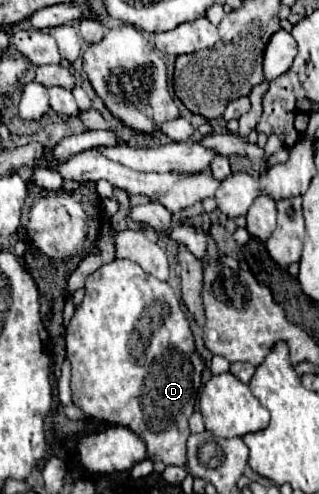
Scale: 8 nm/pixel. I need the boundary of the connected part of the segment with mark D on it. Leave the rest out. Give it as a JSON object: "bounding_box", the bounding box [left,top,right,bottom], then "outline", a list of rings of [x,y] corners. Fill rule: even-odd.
{"bounding_box":[65,260,203,466],"outline":[[[113,260],[103,264],[85,282],[85,298],[67,326],[65,342],[73,370],[73,402],[91,418],[121,424],[139,434],[147,444],[149,460],[183,466],[183,446],[191,434],[187,420],[193,414],[201,388],[203,358],[195,352],[189,320],[181,310],[173,288],[147,274],[131,260]]]}

